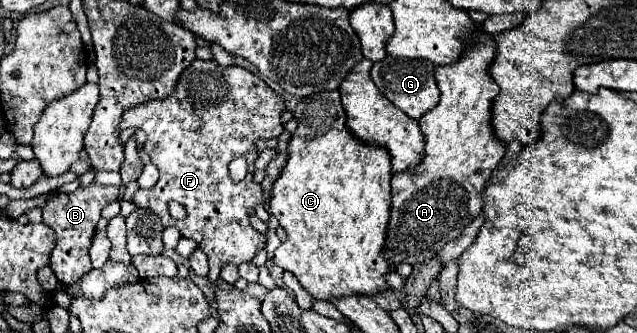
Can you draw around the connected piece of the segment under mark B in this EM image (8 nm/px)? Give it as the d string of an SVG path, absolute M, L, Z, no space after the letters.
M91 184L87 188L77 188L71 194L55 194L45 202L43 222L53 228L57 236L55 248L51 252L51 268L59 282L73 286L79 282L79 278L83 278L83 274L87 274L87 270L93 268L89 260L89 246L95 234L95 226L101 220L101 210L115 200L119 200L119 188Z

